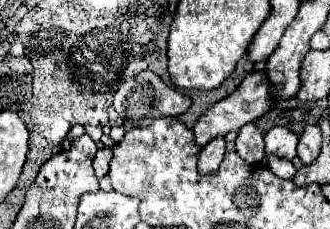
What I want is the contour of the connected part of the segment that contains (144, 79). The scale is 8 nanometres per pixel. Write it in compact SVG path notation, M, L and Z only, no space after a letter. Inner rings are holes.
M144 70L136 74L132 80L126 80L114 94L114 108L116 112L130 122L132 126L148 126L152 118L160 116L180 116L190 108L192 100L186 94L180 94L178 90L170 88L168 84L162 82L162 78L150 70Z

